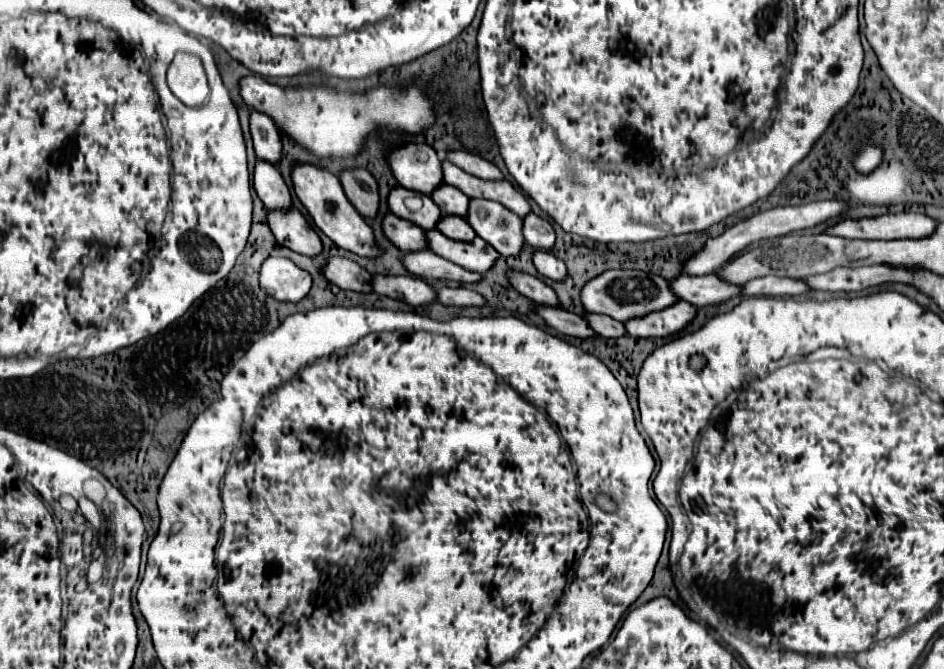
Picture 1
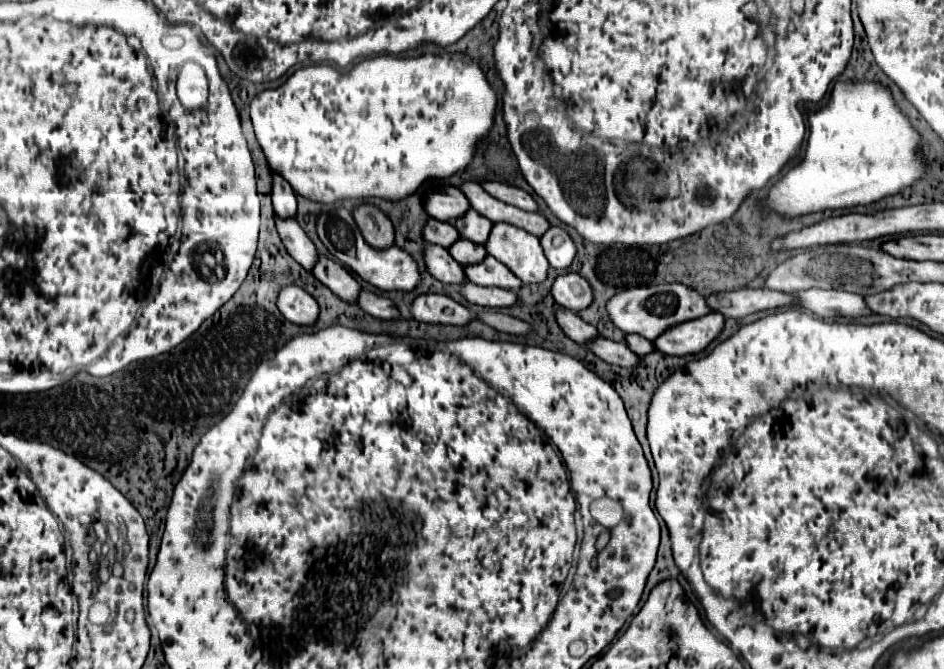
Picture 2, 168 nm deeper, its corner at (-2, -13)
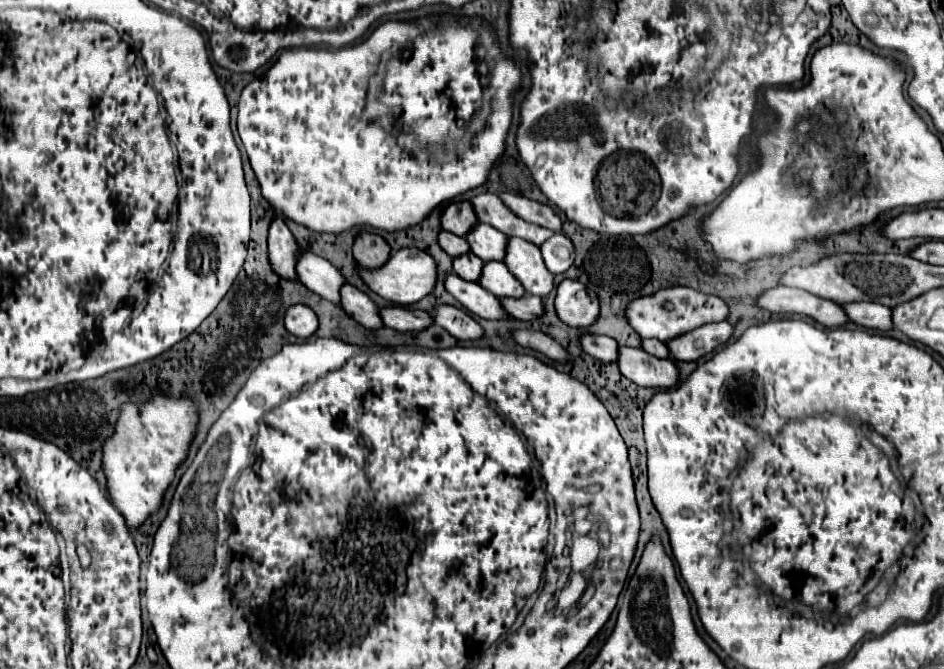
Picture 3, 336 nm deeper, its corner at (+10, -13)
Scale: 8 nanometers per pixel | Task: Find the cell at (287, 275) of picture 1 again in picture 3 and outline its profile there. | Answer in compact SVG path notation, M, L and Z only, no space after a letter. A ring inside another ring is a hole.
M293 304L285 314L285 328L297 338L309 338L317 330L317 316L309 306Z

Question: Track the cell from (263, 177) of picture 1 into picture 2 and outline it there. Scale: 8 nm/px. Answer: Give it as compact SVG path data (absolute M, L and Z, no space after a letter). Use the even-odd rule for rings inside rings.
M275 218L277 222L277 230L279 230L279 236L287 248L287 252L309 272L313 272L313 266L317 264L319 260L319 252L315 248L315 244L307 238L307 234L303 232L303 228L297 224L297 220L293 218L287 218L287 220L281 220L281 218Z

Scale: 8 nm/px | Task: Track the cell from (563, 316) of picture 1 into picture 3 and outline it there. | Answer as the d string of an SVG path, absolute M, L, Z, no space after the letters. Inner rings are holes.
M619 348L615 364L621 374L637 386L669 388L677 382L677 366L673 360L653 358L641 348Z

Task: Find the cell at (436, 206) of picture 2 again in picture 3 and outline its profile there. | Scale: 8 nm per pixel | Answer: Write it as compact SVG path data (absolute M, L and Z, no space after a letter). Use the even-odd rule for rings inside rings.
M451 202L443 208L439 222L443 230L449 230L457 236L465 236L477 224L477 218L473 214L471 202Z

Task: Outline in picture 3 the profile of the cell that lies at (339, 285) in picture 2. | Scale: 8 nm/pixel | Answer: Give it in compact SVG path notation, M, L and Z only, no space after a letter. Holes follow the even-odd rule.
M345 282L341 286L341 308L355 320L361 322L361 326L369 326L369 328L377 328L383 326L381 318L377 318L377 306L371 302L371 298L367 294L363 294L361 290L357 290L353 284Z

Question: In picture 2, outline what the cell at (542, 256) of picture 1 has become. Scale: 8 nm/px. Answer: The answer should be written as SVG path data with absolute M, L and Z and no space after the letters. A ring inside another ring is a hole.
M563 274L553 284L553 298L571 312L581 312L593 302L593 288L579 274Z

